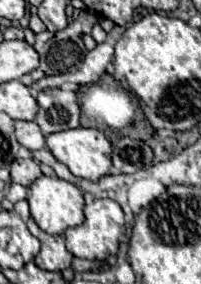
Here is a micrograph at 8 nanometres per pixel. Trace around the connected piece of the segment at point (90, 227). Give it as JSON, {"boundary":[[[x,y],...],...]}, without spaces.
{"boundary":[[[97,198],[85,206],[85,222],[65,230],[65,244],[67,250],[77,258],[87,260],[105,260],[109,254],[117,254],[119,236],[123,234],[123,210],[115,200]]]}

